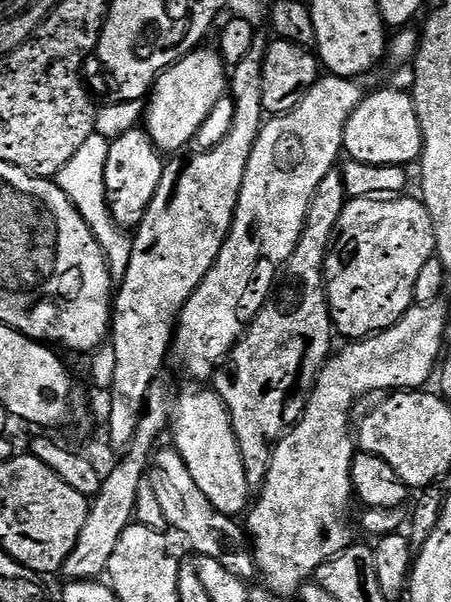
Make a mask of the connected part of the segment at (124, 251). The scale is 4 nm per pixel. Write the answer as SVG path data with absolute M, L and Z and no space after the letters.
M93 134L77 153L54 176L53 182L73 201L77 213L85 217L85 225L97 237L97 245L101 245L103 255L111 270L112 280L121 281L125 277L125 269L129 269L129 257L133 257L133 245L135 240L130 230L118 227L113 221L111 210L107 204L107 190L105 189L105 163L109 161L110 142L103 136Z

